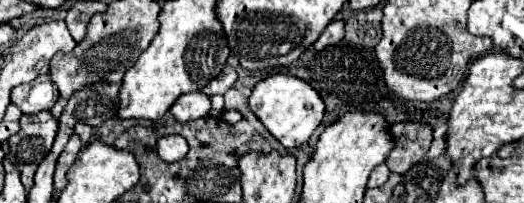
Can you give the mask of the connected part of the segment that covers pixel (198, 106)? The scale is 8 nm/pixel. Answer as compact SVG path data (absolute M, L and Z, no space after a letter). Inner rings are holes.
M193 91L193 93L183 93L173 103L171 113L177 121L185 123L185 121L193 121L209 115L209 109L211 109L211 99L201 91Z

